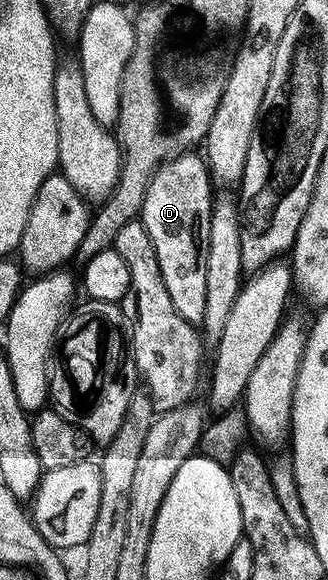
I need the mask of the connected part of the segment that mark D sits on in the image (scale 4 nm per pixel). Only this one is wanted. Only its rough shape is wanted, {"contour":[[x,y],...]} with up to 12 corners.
{"contour":[[162,162],[139,220],[175,312],[201,324],[214,183]]}

